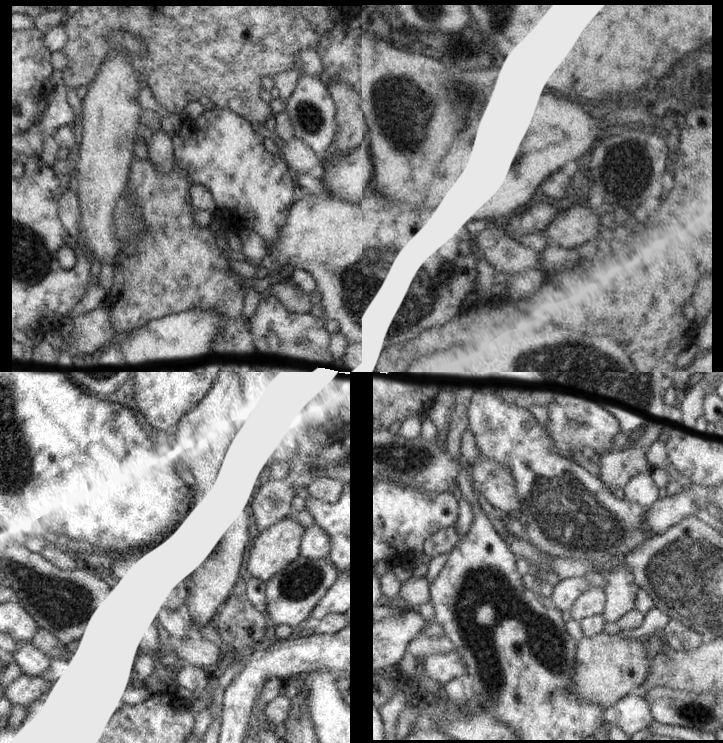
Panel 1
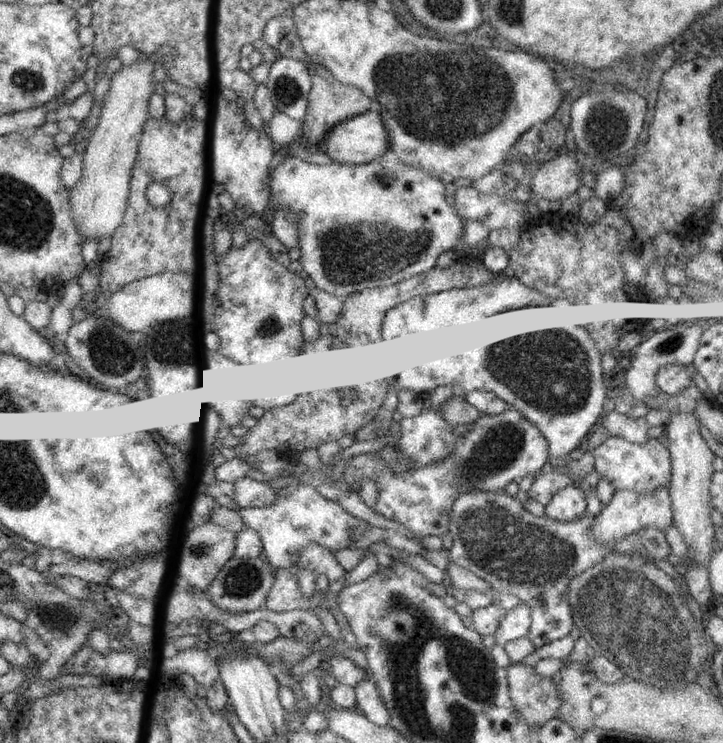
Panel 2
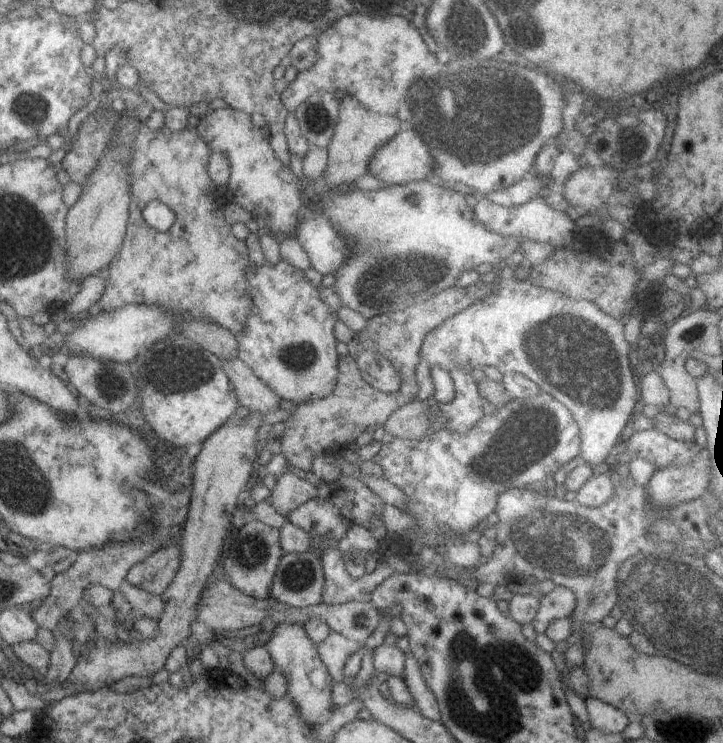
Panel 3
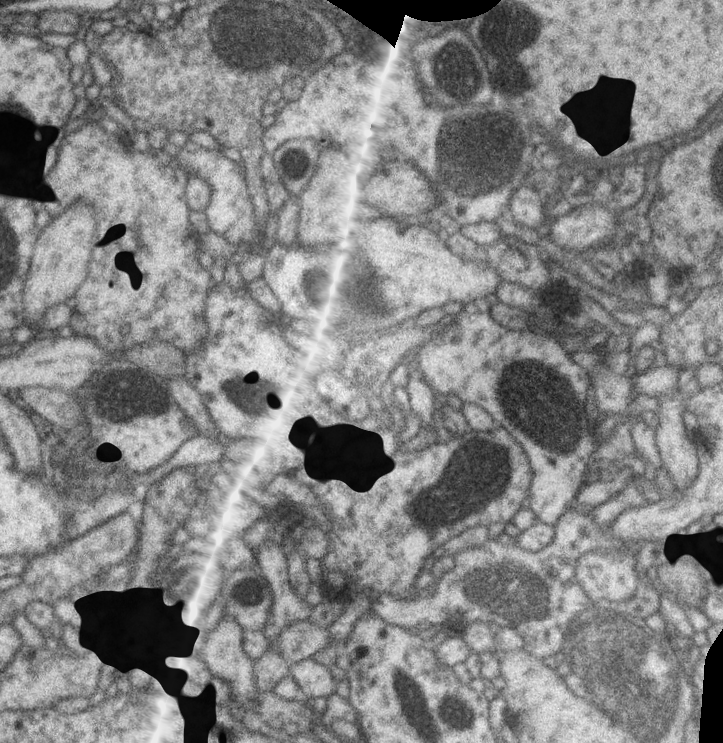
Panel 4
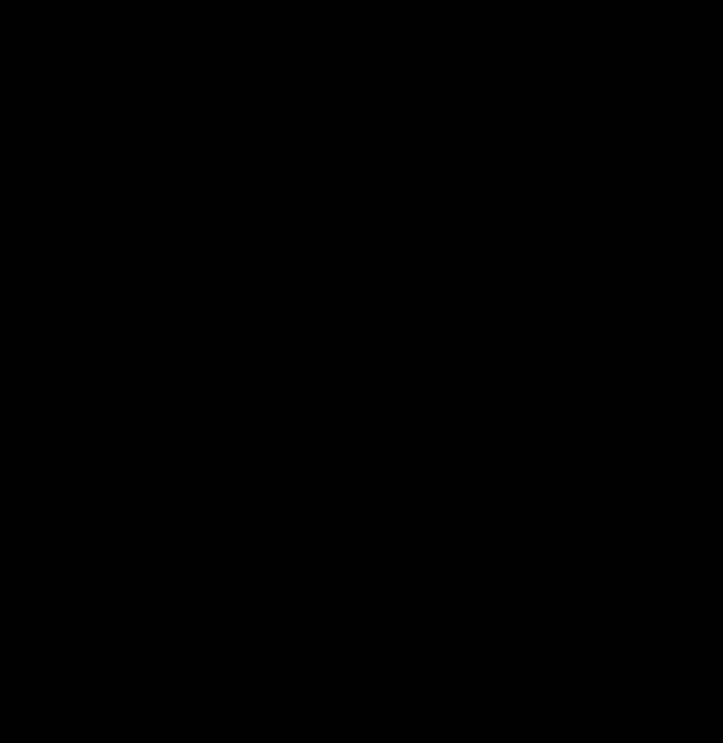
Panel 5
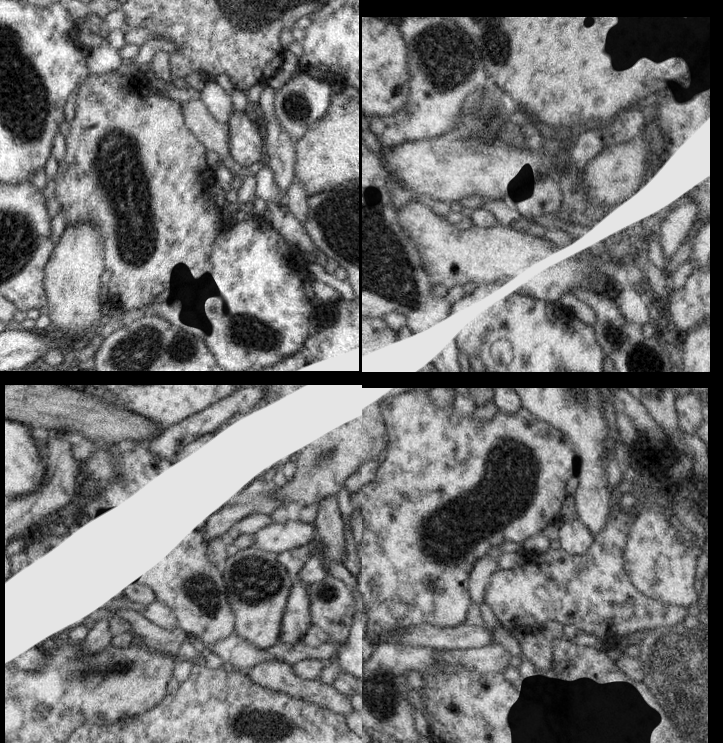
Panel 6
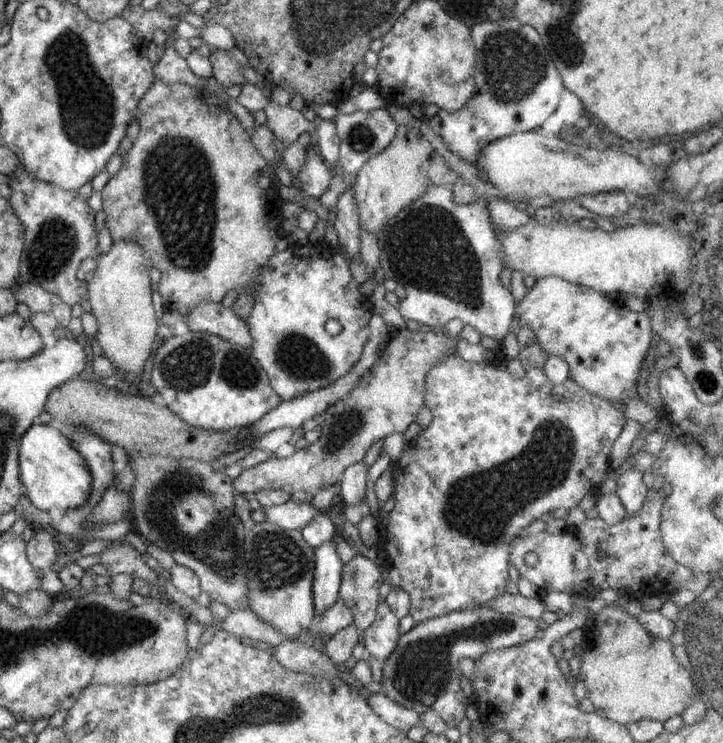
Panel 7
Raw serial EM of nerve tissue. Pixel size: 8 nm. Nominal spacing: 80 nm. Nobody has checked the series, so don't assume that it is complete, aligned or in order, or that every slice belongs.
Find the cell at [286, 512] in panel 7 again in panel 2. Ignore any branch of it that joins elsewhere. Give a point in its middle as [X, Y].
[249, 494]

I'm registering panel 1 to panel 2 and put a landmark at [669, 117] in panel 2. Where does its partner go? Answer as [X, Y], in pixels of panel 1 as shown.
[689, 158]

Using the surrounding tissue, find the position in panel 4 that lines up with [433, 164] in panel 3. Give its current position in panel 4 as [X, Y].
[413, 196]

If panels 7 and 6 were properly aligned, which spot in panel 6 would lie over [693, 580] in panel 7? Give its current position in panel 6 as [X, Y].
[662, 613]

